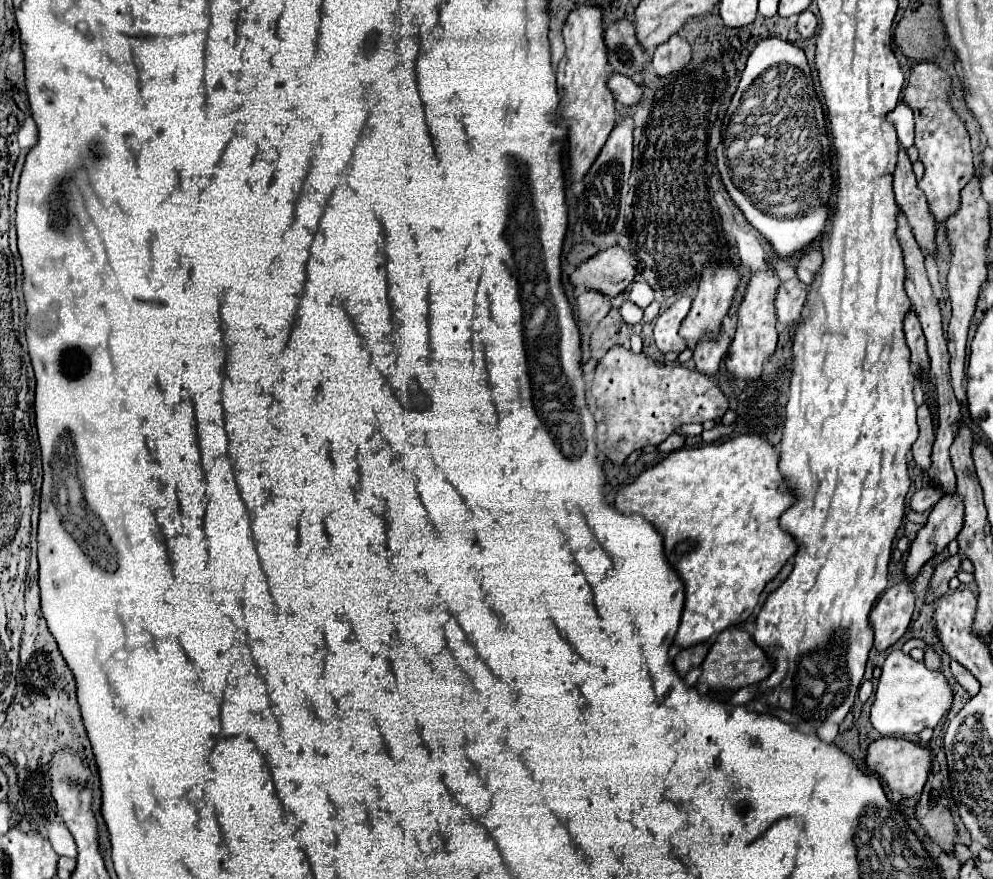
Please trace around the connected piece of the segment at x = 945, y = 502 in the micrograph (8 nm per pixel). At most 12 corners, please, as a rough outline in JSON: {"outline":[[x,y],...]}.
{"outline":[[959,495],[937,501],[905,559],[915,587],[921,567],[953,541],[963,525]]}

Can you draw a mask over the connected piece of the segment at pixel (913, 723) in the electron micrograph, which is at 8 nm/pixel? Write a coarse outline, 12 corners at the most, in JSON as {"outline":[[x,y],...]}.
{"outline":[[893,649],[871,725],[885,737],[935,727],[951,707],[943,673]]}

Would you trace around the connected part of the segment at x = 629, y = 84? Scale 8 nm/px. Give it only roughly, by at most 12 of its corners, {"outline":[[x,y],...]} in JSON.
{"outline":[[609,75],[607,89],[623,105],[635,105],[641,89],[631,77]]}

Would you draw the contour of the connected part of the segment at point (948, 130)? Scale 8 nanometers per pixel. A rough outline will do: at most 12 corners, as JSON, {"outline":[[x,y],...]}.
{"outline":[[913,65],[903,101],[925,165],[919,189],[937,223],[973,177],[969,133],[951,77]]}

